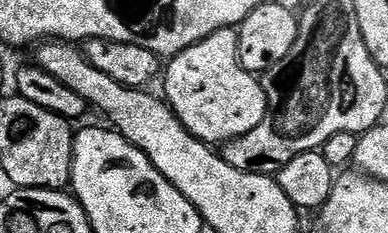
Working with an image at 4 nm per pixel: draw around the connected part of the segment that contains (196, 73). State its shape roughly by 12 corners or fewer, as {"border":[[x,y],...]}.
{"border":[[237,28],[163,68],[164,99],[195,139],[221,146],[263,122],[260,79]]}

